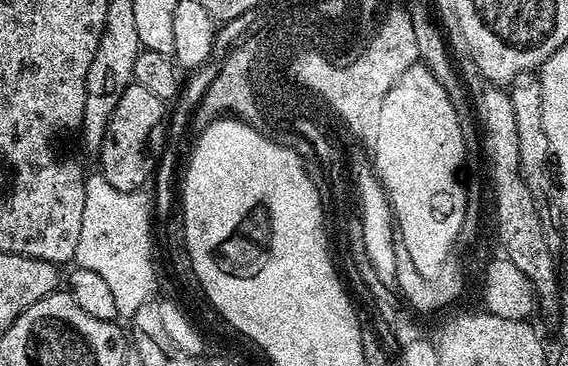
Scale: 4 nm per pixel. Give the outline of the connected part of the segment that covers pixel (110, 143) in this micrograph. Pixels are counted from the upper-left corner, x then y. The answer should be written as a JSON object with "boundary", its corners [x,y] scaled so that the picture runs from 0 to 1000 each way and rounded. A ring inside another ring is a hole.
{"boundary":[[[232,224],[227,240],[210,265],[210,287],[202,287],[199,317],[192,322],[192,355],[185,361],[185,380],[178,388],[174,432],[178,432],[178,456],[174,473],[195,505],[215,511],[220,522],[238,522],[254,514],[255,497],[266,489],[266,445],[262,456],[262,423],[255,410],[262,402],[262,377],[269,369],[269,355],[283,336],[283,322],[292,322],[294,292],[280,265],[271,265],[261,243],[252,243],[252,232]]]}

